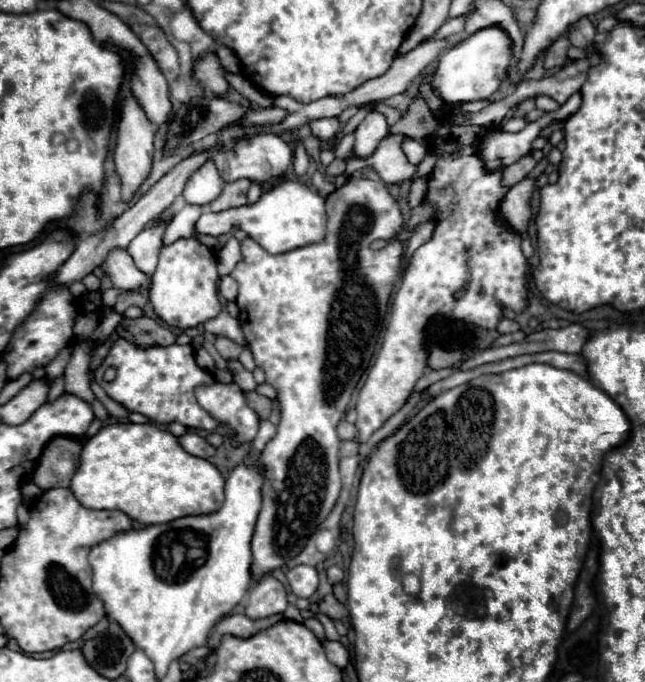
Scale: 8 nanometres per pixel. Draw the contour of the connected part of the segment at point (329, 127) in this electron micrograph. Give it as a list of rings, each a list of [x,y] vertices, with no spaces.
[[[335,116],[333,118],[323,118],[323,120],[311,120],[309,128],[321,142],[331,142],[333,136],[339,132],[341,122]]]

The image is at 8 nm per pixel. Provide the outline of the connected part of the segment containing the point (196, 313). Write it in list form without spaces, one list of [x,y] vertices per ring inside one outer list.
[[[181,238],[169,246],[163,246],[151,280],[153,284],[149,288],[149,298],[155,314],[173,328],[195,328],[221,312],[215,292],[217,256],[195,238]]]

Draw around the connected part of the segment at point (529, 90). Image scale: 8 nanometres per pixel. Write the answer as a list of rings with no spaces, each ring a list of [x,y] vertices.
[[[577,60],[577,62],[561,68],[557,74],[547,76],[543,80],[523,80],[517,86],[517,100],[521,102],[525,98],[535,98],[539,94],[545,94],[545,96],[557,100],[559,104],[565,104],[569,100],[569,96],[579,92],[581,84],[585,82],[587,68],[589,68],[587,60]]]

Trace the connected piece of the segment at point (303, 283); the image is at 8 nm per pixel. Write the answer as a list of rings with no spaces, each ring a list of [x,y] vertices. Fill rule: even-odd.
[[[351,178],[345,186],[327,196],[327,236],[319,244],[309,244],[285,254],[271,256],[257,242],[245,238],[241,242],[243,260],[231,276],[239,284],[239,322],[253,354],[253,360],[265,372],[265,382],[277,390],[281,420],[275,438],[267,444],[261,462],[265,464],[263,508],[251,540],[253,578],[281,568],[289,558],[297,556],[309,536],[325,520],[335,506],[341,490],[339,478],[339,436],[337,424],[347,412],[349,398],[363,376],[377,336],[383,328],[389,296],[397,284],[397,270],[403,254],[401,242],[389,242],[383,248],[373,248],[377,240],[391,240],[403,224],[401,210],[395,198],[387,192],[383,180]]]

